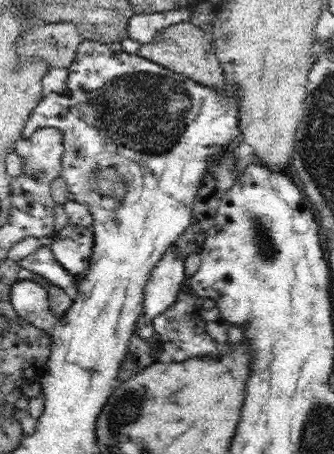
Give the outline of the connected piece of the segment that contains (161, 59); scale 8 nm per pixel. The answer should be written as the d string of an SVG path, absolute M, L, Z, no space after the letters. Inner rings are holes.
M189 21L174 23L174 25L169 25L162 30L163 40L142 43L137 53L150 61L193 79L200 85L207 85L216 91L222 91L227 87L225 75L218 56L216 56L216 48L214 48L210 33L204 32L202 28Z

